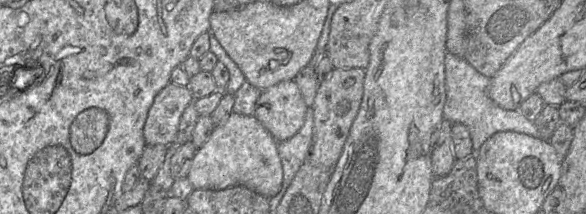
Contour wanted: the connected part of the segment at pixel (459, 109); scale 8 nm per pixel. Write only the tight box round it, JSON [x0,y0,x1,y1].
[443,52,540,154]

